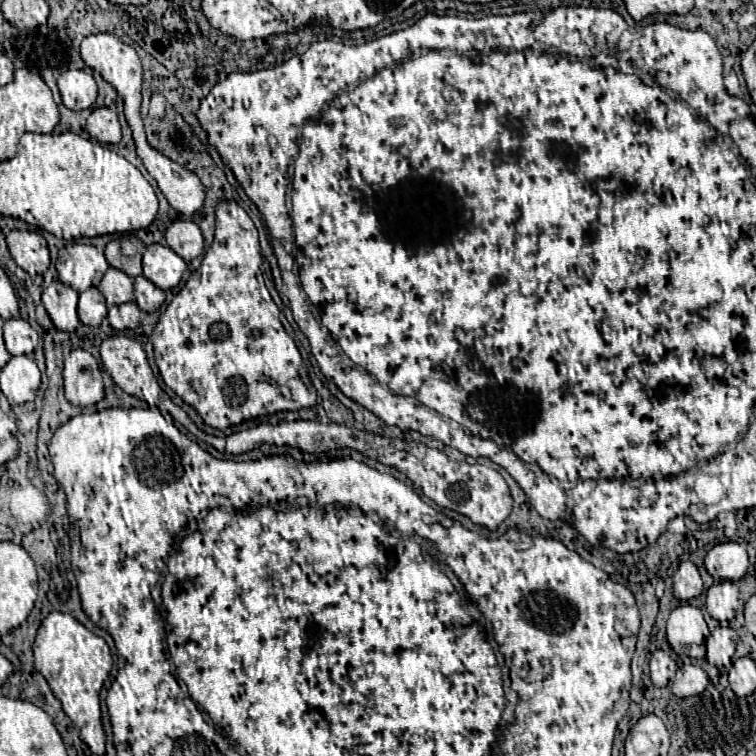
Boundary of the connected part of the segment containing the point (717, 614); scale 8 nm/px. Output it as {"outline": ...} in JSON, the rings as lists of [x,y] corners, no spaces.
{"outline":[[[719,581],[707,589],[705,607],[713,619],[721,625],[733,629],[743,627],[743,603],[739,599],[739,589],[731,581]]]}

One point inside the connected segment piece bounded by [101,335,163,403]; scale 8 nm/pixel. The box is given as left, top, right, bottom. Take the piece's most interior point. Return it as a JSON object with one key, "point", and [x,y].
{"point":[123,358]}

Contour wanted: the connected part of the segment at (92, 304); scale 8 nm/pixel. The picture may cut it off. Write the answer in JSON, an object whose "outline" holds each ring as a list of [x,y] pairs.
{"outline":[[[91,287],[83,293],[79,293],[79,319],[83,325],[97,327],[107,317],[107,305],[105,297],[99,293],[99,289]]]}

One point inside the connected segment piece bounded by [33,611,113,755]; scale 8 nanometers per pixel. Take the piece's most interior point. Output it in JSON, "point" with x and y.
{"point":[75,662]}

